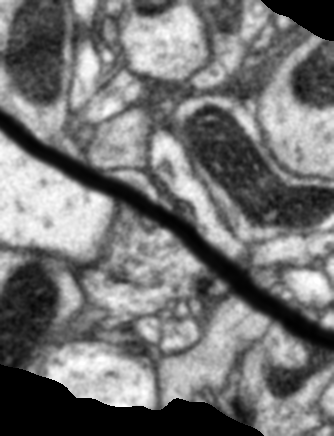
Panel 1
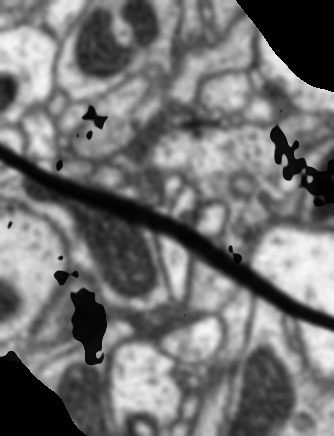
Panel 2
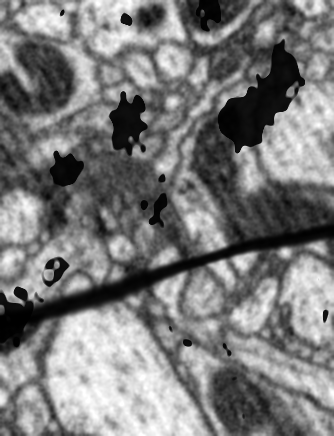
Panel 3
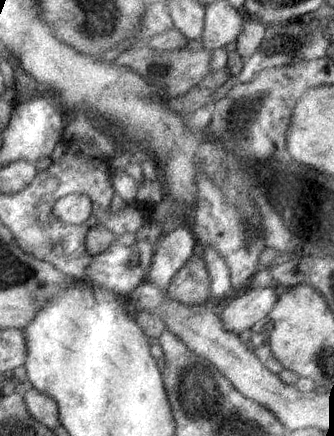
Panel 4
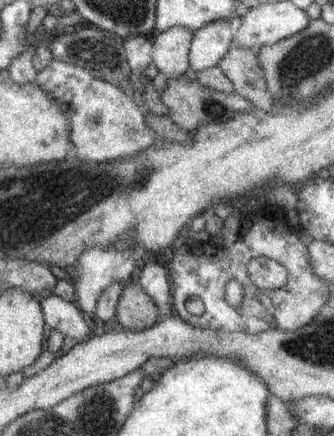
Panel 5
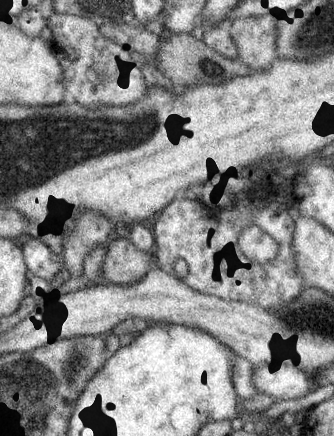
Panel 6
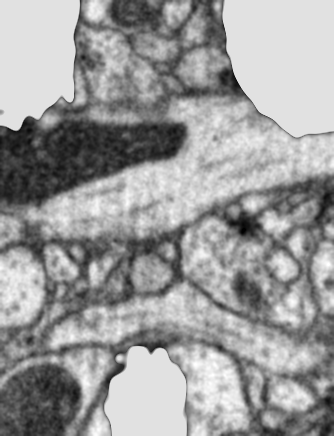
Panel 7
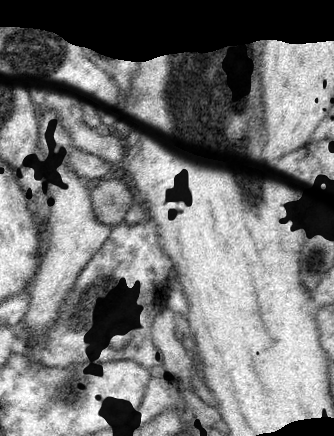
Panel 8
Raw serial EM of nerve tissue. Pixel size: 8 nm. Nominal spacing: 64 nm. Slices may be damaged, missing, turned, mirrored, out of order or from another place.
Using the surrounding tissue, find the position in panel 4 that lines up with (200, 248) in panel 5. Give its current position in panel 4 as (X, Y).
(140, 204)

